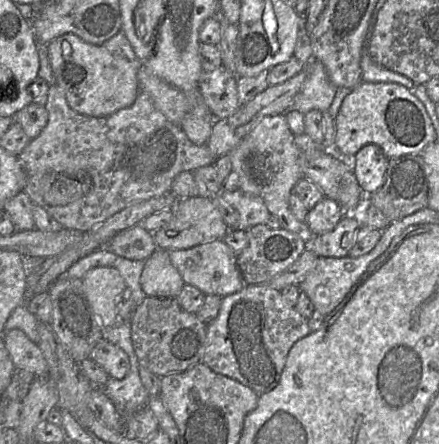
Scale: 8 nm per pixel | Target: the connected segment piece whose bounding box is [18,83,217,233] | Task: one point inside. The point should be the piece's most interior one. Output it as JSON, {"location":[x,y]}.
{"location":[133,155]}

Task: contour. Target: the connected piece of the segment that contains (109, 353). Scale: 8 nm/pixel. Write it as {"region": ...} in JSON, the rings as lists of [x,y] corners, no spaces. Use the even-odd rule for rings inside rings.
{"region":[[[101,339],[95,345],[89,358],[100,365],[109,377],[123,379],[129,372],[128,355],[121,348],[105,339]]]}

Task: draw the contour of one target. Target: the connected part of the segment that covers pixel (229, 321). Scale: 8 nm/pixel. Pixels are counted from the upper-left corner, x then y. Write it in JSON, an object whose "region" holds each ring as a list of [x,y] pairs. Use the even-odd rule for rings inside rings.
{"region":[[[268,284],[245,285],[240,292],[221,299],[218,316],[207,325],[201,362],[215,373],[234,379],[257,395],[262,395],[273,390],[279,383],[289,350],[294,343],[310,333],[308,319],[305,319],[295,307],[289,306],[280,291]]]}

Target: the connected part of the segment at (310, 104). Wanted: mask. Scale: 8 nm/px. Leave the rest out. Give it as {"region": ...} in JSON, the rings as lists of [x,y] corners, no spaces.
{"region":[[[311,60],[307,70],[308,78],[295,96],[291,109],[302,114],[313,109],[328,111],[338,87],[330,81],[323,63]]]}

